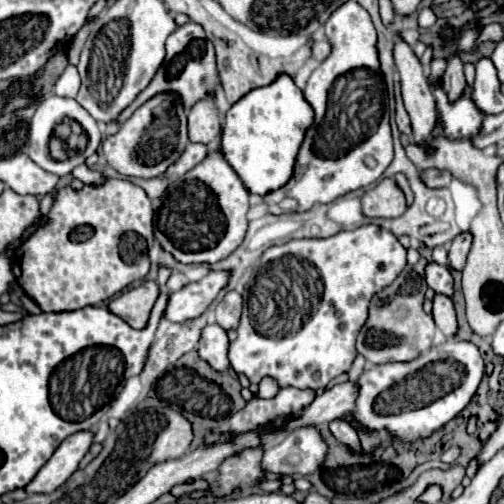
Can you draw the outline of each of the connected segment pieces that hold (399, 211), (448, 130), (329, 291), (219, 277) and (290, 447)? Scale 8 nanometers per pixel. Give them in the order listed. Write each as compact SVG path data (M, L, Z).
M384 178L362 196L362 210L370 218L398 218L404 214L404 194L394 180Z
M442 82L432 84L432 92L436 98L436 116L438 124L442 126L442 134L448 140L462 140L480 134L484 112L472 104L472 86L466 86L462 96L454 102L448 100Z
M364 224L356 230L342 230L330 238L290 240L264 252L266 264L256 272L254 284L238 324L238 338L230 344L230 366L238 374L246 374L258 384L264 376L272 376L280 386L326 388L334 378L346 374L358 356L356 336L366 322L370 298L392 284L406 266L406 248L398 238L376 224Z
M210 272L200 282L188 284L182 290L172 292L164 310L164 318L170 322L184 322L200 316L224 286L226 274Z
M302 426L288 432L276 446L264 450L262 468L278 474L308 476L324 468L328 444L316 426Z

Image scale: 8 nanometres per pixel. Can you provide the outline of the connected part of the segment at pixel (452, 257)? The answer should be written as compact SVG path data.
M460 234L452 240L450 250L448 250L448 262L452 270L462 270L466 264L466 256L472 244L472 236L470 234Z

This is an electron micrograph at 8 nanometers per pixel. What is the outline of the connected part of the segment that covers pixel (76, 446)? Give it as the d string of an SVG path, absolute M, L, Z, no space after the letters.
M92 430L68 436L24 490L28 494L36 494L36 492L54 492L56 488L60 488L76 472L80 460L84 458L92 442L94 442Z

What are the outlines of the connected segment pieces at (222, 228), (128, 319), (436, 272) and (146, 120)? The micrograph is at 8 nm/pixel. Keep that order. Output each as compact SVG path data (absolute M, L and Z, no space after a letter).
M210 150L196 168L188 170L174 182L158 210L154 236L162 250L182 264L216 264L228 258L244 240L248 226L246 212L250 208L248 198L250 192L220 150Z
M144 282L136 288L124 290L118 298L112 298L108 302L108 310L120 316L132 328L144 328L156 298L158 298L158 284Z
M430 262L426 266L426 282L434 292L440 292L444 296L454 296L454 278L446 266Z
M156 94L156 96L152 96L152 100L148 100L146 104L142 104L142 106L120 126L120 130L118 130L114 136L108 136L108 138L102 142L104 156L106 156L108 164L110 164L118 174L122 174L122 176L134 176L134 178L158 178L158 176L162 176L162 174L168 170L168 166L172 166L172 164L180 158L180 154L184 152L186 144L190 142L187 129L187 112L180 102L176 102L176 104L174 104L174 110L176 110L176 116L178 116L178 122L180 122L180 124L178 124L178 142L176 142L176 146L174 146L174 152L172 152L168 158L164 158L162 162L154 164L154 166L144 166L144 164L140 164L136 158L132 158L134 152L136 152L136 148L138 148L138 144L142 142L142 136L144 136L146 128L152 124L152 118L154 118L152 112L154 112L154 108L156 108L156 106L162 106L162 104L166 102L166 98L170 98L170 94Z

